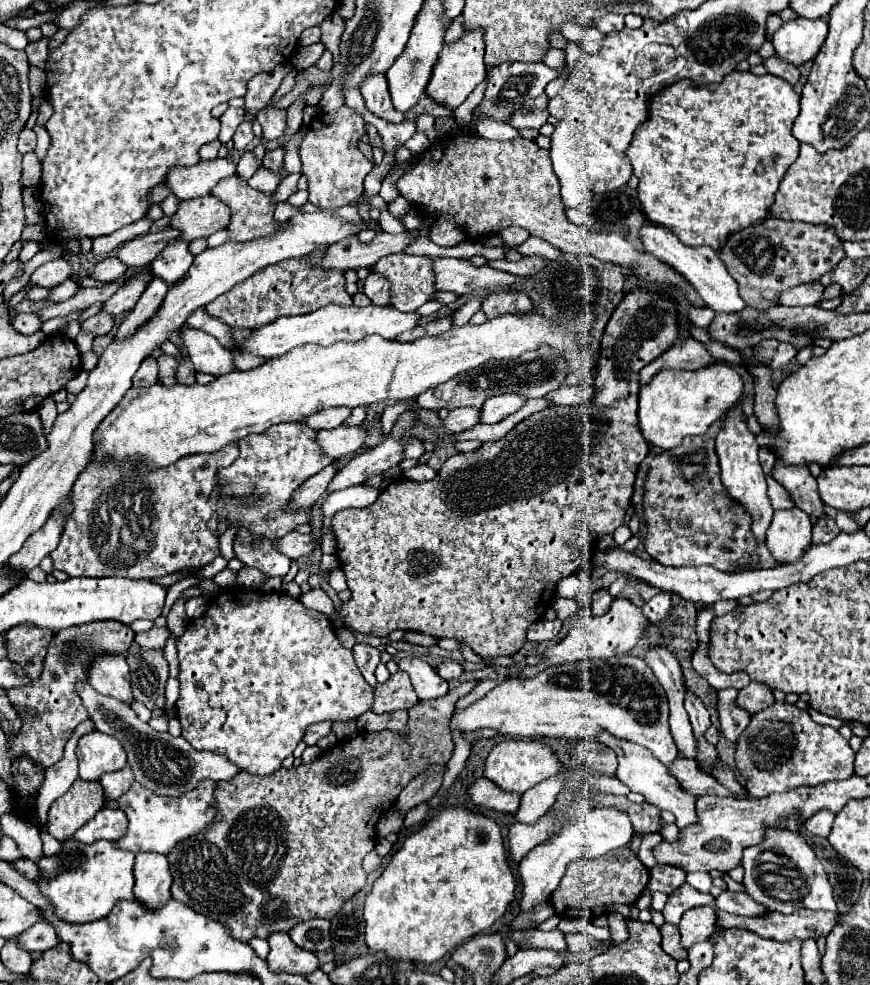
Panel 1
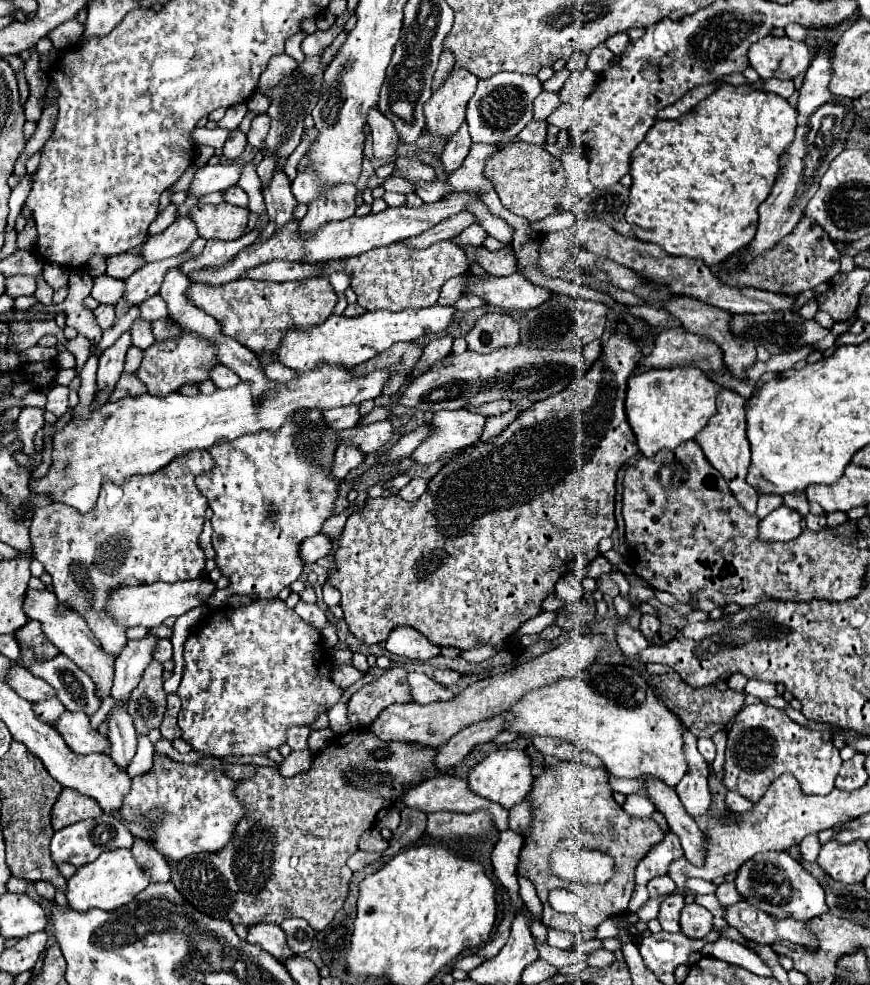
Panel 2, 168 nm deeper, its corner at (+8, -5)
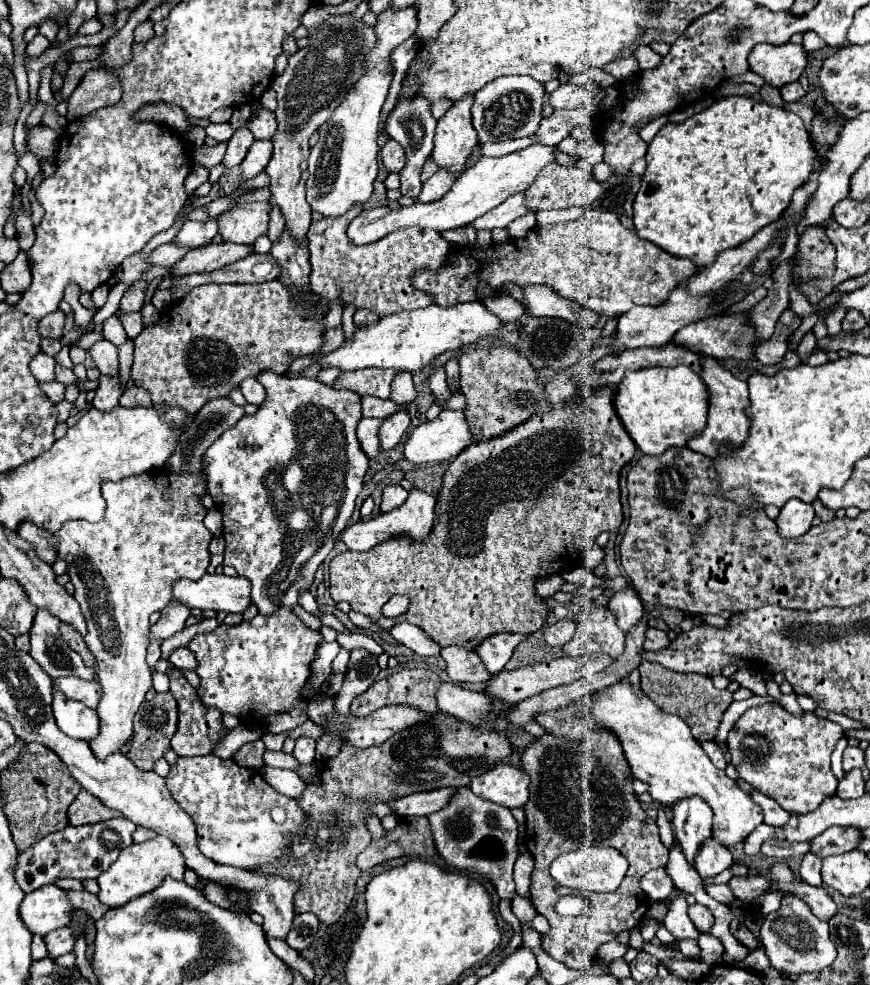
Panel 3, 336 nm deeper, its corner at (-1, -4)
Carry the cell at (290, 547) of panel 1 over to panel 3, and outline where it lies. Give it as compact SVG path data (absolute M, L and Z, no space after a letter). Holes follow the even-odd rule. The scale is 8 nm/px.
M414 488L414 490L410 490L408 500L400 508L396 508L396 510L392 510L388 514L378 514L378 516L366 520L366 522L356 522L356 524L348 526L344 532L340 532L338 540L344 542L348 550L366 552L366 550L374 548L376 544L380 544L382 540L388 540L388 538L400 536L400 534L410 536L414 540L426 538L428 532L430 532L430 528L432 528L432 520L434 520L434 504L436 504L436 498L432 494Z

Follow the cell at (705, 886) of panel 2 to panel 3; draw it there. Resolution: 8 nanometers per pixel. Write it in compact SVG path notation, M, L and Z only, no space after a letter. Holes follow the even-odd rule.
M734 876L728 882L728 888L732 890L732 894L738 900L744 902L752 902L754 898L758 898L760 894L764 894L766 890L770 890L770 884L764 876Z

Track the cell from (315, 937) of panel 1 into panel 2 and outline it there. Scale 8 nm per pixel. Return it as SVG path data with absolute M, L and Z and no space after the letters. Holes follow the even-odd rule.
M285 919L281 923L281 929L287 935L287 945L295 955L303 955L311 949L315 931L309 927L305 919Z

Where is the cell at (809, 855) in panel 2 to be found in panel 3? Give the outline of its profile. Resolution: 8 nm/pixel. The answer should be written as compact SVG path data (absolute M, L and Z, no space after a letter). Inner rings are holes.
M812 852L804 854L802 866L800 866L800 876L802 876L802 880L808 882L810 886L822 886L820 866L822 866L822 860L818 860L818 856L814 856Z

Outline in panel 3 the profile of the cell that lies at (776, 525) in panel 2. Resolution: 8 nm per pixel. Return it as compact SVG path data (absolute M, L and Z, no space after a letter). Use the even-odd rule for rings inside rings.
M792 498L790 502L784 504L780 510L780 516L776 518L778 534L782 538L798 538L804 536L814 520L814 508L812 504L806 504L798 498Z

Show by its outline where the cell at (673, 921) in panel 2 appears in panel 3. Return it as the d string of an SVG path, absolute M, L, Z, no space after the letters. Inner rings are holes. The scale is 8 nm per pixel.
M678 896L672 900L668 914L662 922L676 940L684 940L684 938L698 938L698 930L694 928L694 924L688 918L688 902L684 896Z

